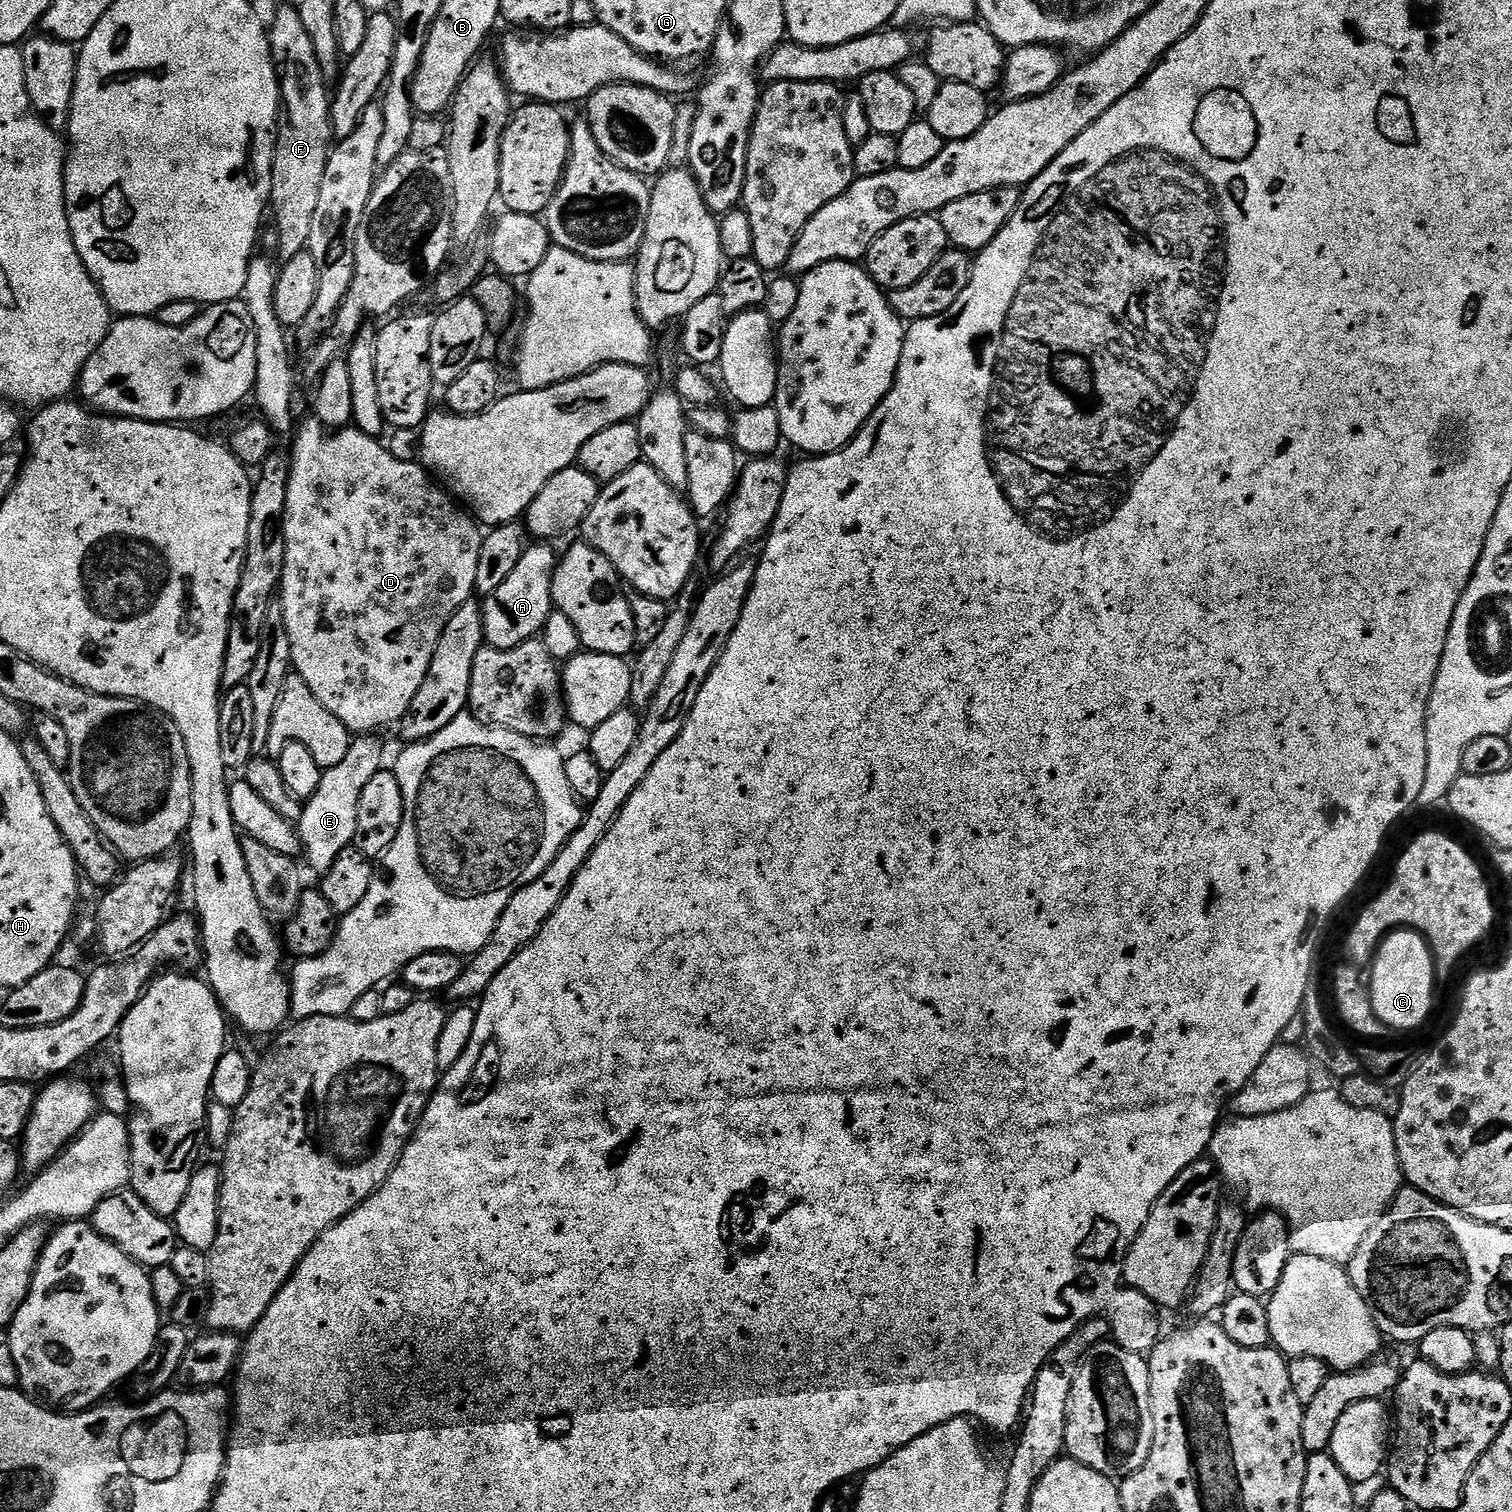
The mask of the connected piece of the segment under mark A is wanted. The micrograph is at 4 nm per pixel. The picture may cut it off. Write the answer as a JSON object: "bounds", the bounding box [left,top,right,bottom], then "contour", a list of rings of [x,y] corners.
{"bounds":[483,542,558,648],"contour":[[[536,542],[525,547],[518,566],[510,578],[483,601],[484,639],[493,648],[517,648],[522,642],[539,637],[546,626],[546,618],[554,611],[552,603],[552,579],[556,569],[558,552],[548,542]]]}

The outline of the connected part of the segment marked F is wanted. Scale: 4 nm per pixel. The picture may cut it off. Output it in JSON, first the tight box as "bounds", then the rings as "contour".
{"bounds":[268,2,334,261],"contour":[[[287,2],[281,3],[281,8],[277,10],[276,17],[273,18],[272,24],[268,28],[268,41],[272,51],[272,61],[276,67],[276,77],[280,83],[280,122],[276,129],[276,153],[272,163],[272,195],[270,197],[270,216],[276,219],[276,244],[280,247],[281,261],[294,258],[294,254],[305,251],[310,242],[310,229],[314,223],[314,210],[318,206],[318,198],[322,191],[322,178],[326,175],[326,162],[328,156],[332,153],[334,147],[334,133],[332,130],[332,110],[330,107],[330,88],[324,78],[324,71],[318,62],[318,54],[314,54],[314,42],[310,42],[310,34],[306,34],[306,26],[302,26],[302,18],[298,18],[298,10],[291,8]]]}

